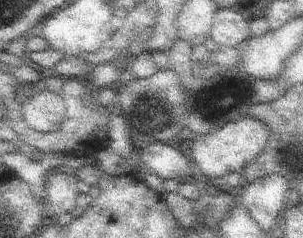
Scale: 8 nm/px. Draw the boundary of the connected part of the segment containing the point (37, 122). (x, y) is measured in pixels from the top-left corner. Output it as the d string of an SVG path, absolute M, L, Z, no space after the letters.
M39 92L33 98L23 100L21 112L25 122L31 126L31 130L37 130L41 134L55 132L61 122L65 120L67 106L55 92Z

